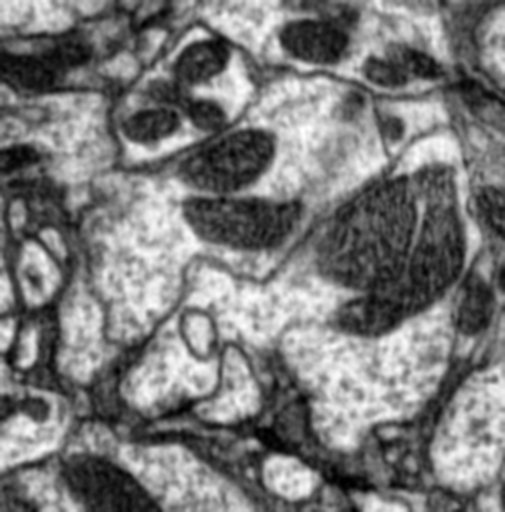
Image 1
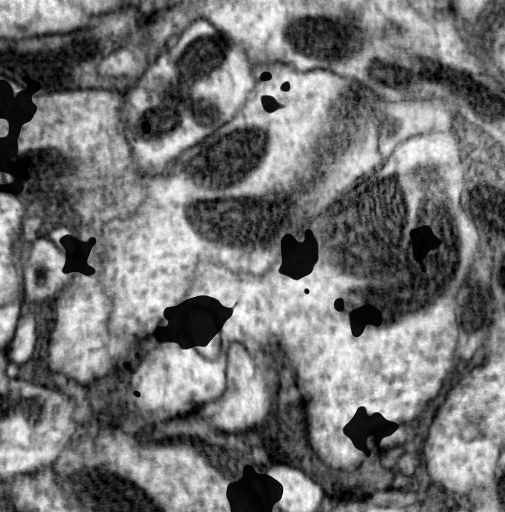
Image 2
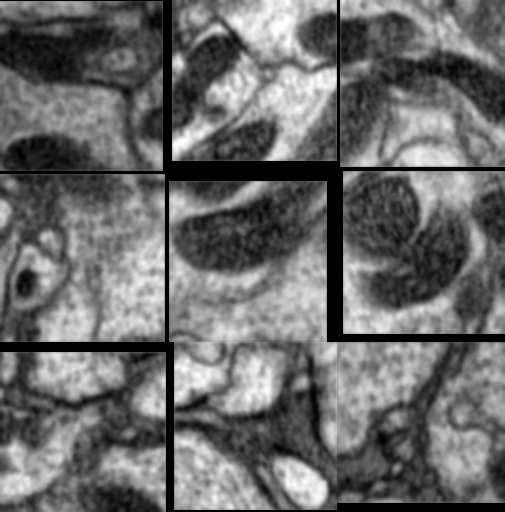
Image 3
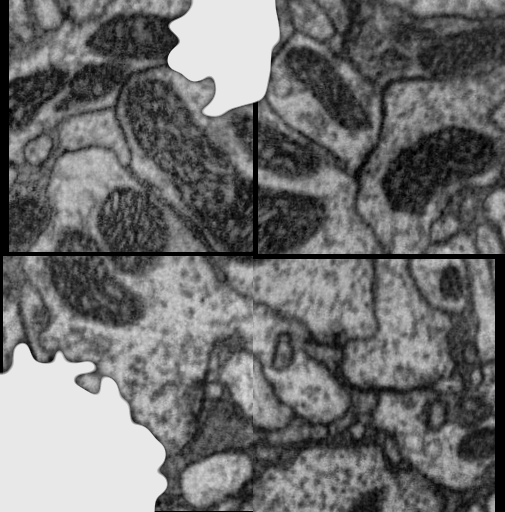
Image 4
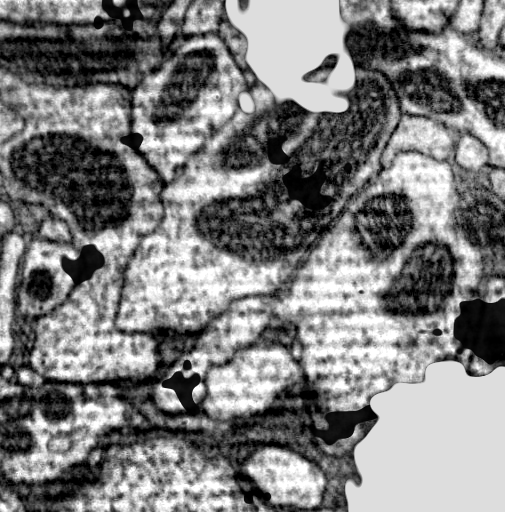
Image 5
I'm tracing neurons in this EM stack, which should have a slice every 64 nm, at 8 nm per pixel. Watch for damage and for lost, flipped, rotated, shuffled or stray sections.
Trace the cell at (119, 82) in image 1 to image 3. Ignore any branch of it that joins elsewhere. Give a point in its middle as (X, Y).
(122, 59)

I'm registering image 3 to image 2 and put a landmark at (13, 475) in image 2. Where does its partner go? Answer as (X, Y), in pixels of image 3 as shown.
(10, 499)

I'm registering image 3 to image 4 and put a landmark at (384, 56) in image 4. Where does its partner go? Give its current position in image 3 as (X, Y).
(129, 59)

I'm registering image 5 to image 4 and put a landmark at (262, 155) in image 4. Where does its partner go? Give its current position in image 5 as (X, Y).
(250, 158)

